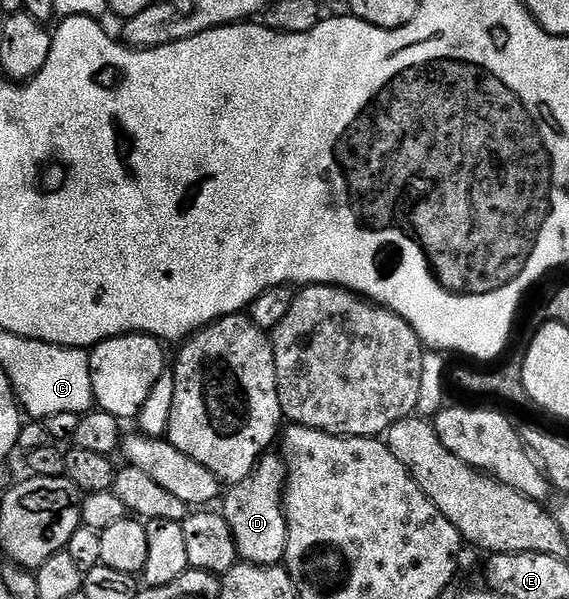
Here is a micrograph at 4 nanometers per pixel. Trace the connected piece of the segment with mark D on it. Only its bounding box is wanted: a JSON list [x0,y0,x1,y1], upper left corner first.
[223,451,287,565]

